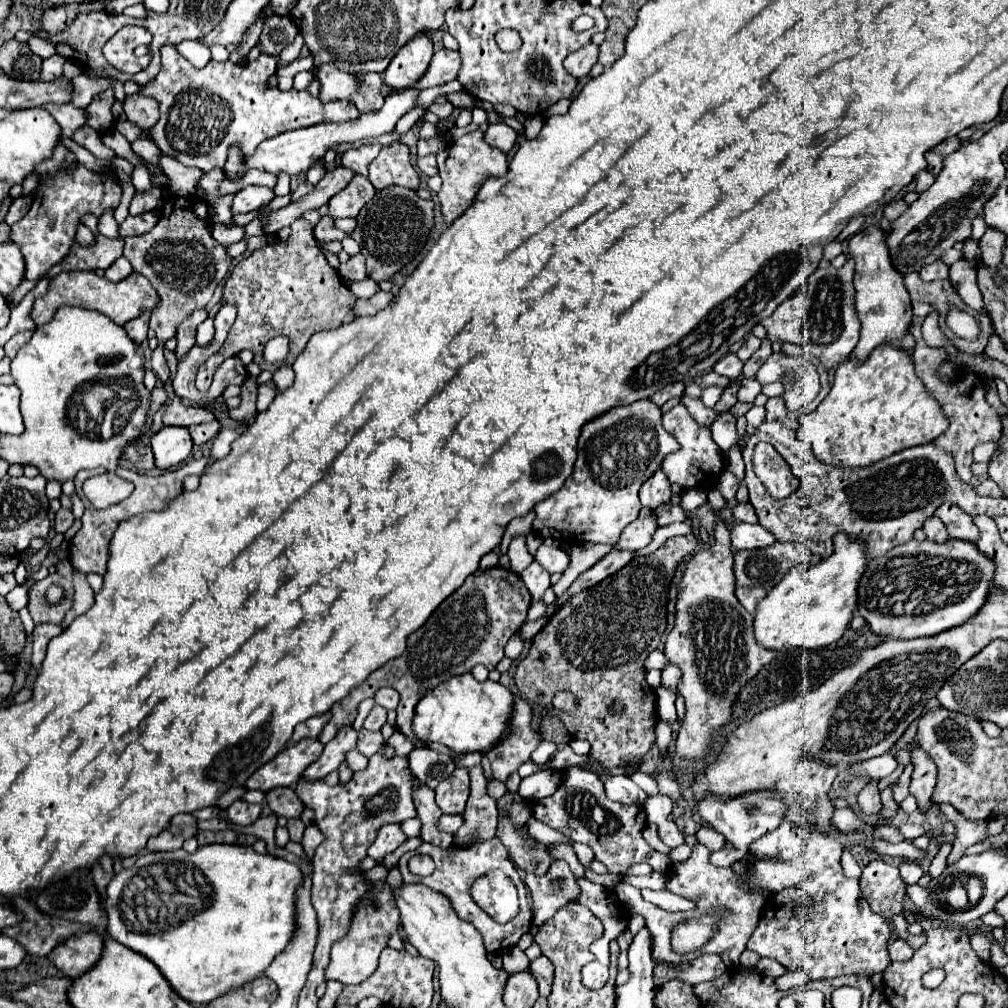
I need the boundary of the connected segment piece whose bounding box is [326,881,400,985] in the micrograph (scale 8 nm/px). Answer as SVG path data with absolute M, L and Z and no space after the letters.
M384 881L374 883L374 897L378 899L378 903L376 905L372 905L370 901L360 903L356 915L352 917L352 927L348 935L342 941L334 943L330 953L330 965L326 969L326 979L336 979L342 981L344 985L352 985L352 983L362 983L376 971L378 957L388 947L388 939L394 933L398 933L400 921L398 921L398 911L394 909L394 899L388 883Z

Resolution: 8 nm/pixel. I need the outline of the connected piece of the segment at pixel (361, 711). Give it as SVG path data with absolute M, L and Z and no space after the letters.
M367 698L359 704L358 714L355 721L353 722L353 727L356 730L356 732L359 732L360 729L363 727L363 722L374 705L375 701L373 698Z

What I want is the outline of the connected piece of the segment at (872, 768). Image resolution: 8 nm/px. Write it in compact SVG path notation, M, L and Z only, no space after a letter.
M884 753L880 757L868 759L868 761L860 761L854 767L850 767L850 771L854 775L866 775L870 779L884 779L888 775L892 775L896 771L896 759L890 753Z

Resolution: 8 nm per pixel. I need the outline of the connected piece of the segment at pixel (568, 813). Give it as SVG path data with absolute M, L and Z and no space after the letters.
M566 769L560 789L554 795L536 801L534 813L536 819L554 827L572 841L592 847L596 859L600 859L610 873L626 875L626 871L636 863L648 863L654 871L666 871L670 867L670 857L652 849L642 837L646 823L644 809L640 805L622 805L610 801L604 793L604 783L588 769Z

